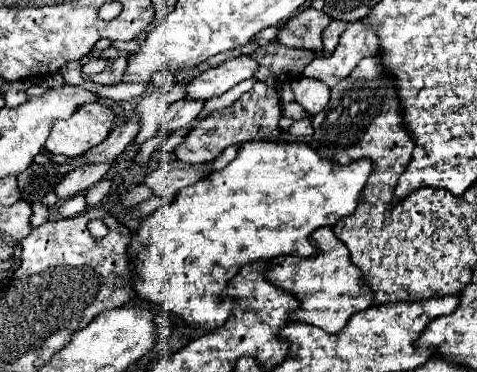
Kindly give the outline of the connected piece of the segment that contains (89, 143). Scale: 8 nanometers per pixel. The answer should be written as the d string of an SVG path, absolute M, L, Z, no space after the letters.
M92 103L90 107L80 107L70 119L54 123L46 149L66 157L84 155L108 137L114 123L116 115L108 105Z

